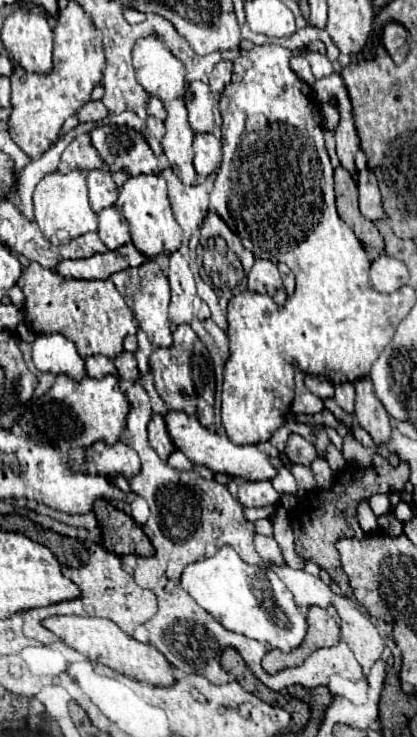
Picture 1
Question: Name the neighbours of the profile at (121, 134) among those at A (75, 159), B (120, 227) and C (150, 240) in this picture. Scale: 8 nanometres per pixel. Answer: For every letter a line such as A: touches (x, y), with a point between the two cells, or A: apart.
A: touches (97, 150)
B: apart
C: touches (144, 173)

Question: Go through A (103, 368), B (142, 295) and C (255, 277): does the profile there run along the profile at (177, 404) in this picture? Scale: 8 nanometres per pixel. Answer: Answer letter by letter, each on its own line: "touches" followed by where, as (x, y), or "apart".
A: apart
B: touches (172, 340)
C: apart

